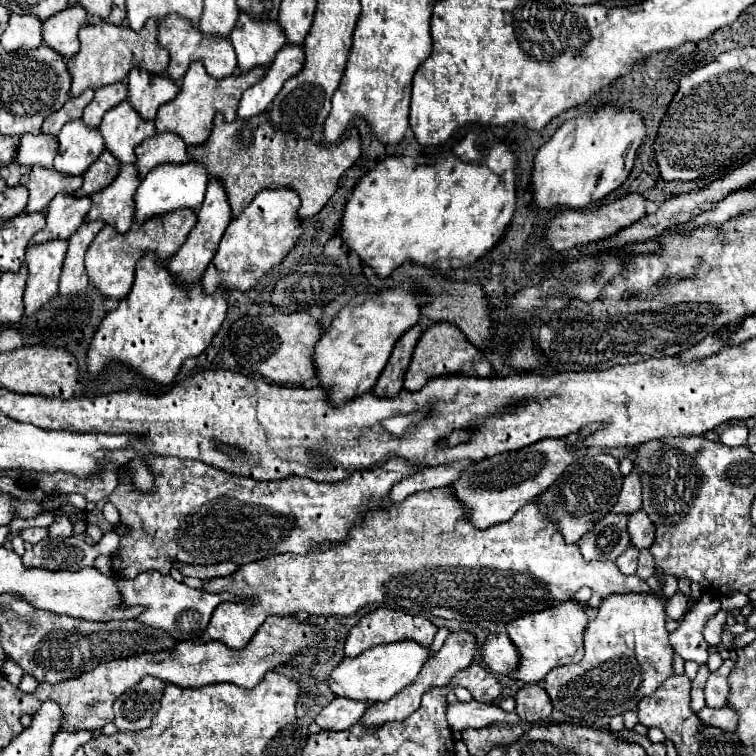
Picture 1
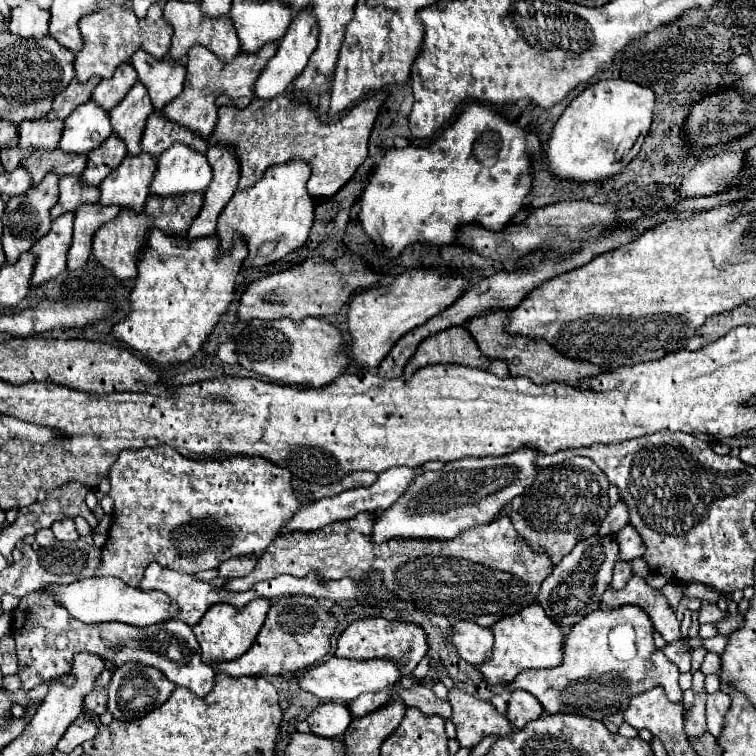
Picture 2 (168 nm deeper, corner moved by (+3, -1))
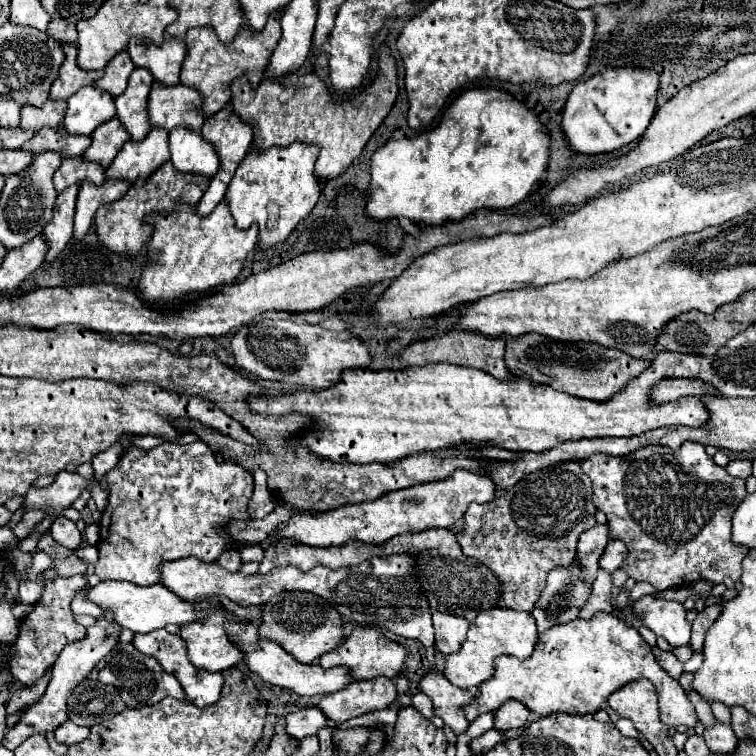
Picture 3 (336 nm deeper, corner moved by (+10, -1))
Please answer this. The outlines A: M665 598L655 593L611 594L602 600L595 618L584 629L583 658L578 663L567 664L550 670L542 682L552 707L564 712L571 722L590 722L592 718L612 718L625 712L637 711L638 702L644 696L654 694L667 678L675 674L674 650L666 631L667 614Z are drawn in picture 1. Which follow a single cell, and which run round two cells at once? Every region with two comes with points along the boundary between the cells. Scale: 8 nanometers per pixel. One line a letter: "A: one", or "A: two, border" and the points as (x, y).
A: one

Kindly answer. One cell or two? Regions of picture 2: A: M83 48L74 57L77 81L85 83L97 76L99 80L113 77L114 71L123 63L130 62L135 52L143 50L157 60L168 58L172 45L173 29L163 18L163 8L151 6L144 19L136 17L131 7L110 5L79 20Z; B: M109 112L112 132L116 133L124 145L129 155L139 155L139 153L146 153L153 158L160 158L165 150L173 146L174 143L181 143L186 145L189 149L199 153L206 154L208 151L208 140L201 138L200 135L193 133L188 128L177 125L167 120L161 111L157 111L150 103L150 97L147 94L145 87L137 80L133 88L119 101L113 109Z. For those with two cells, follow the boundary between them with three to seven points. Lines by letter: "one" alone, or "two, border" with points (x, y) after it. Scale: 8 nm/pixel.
A: one
B: two, border (156, 110), (146, 119), (140, 139), (140, 149), (142, 151)

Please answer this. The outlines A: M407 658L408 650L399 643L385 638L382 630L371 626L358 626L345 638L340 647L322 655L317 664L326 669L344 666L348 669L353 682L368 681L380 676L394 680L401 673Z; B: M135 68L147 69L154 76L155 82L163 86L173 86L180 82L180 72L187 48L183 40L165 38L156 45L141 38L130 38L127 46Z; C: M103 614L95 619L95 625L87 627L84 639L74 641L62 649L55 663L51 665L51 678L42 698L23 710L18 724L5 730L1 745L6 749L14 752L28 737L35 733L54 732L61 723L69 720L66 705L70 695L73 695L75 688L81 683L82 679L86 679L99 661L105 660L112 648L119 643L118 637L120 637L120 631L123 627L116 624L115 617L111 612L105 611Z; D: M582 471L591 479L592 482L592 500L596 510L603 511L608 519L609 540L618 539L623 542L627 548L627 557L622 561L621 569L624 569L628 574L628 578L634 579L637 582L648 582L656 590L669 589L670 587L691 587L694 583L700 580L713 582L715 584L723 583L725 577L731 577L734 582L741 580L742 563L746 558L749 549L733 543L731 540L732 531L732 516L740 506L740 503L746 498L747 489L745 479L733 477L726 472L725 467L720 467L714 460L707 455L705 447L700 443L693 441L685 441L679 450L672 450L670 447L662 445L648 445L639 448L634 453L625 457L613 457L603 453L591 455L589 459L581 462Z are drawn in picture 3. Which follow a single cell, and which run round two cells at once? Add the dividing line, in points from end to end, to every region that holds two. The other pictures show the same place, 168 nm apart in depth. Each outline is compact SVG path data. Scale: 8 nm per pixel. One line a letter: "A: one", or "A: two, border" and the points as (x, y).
A: one
B: one
C: one
D: one

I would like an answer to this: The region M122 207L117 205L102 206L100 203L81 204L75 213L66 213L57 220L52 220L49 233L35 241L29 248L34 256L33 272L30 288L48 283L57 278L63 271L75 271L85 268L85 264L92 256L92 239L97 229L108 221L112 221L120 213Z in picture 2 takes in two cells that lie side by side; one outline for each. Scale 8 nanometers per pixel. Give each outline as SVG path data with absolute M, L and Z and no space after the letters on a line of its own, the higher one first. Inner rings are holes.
M100 203L81 204L74 213L72 243L69 246L66 270L75 271L85 268L92 256L92 239L97 229L112 221L122 207L102 206Z
M66 213L57 220L52 220L49 233L35 241L29 248L34 256L30 288L48 283L66 271L69 246L72 243L74 214Z

